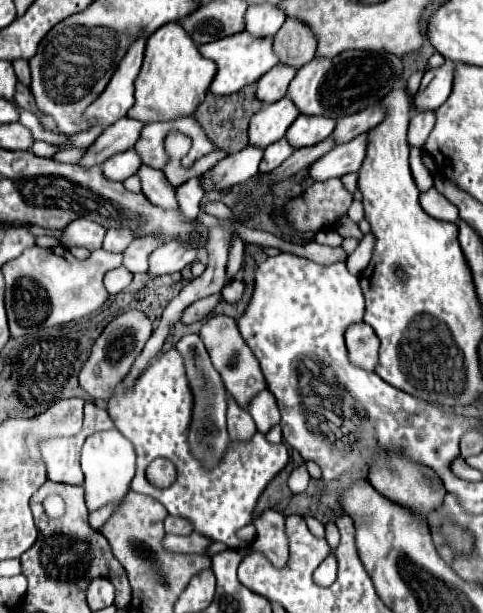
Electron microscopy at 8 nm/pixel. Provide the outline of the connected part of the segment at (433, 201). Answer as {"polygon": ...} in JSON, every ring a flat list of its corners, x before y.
{"polygon":[[431,187,429,191,421,193,419,197,421,201,421,207,427,215,435,217,435,219,441,219,441,221,457,221,457,207,453,207,453,203,449,203,435,187]]}

